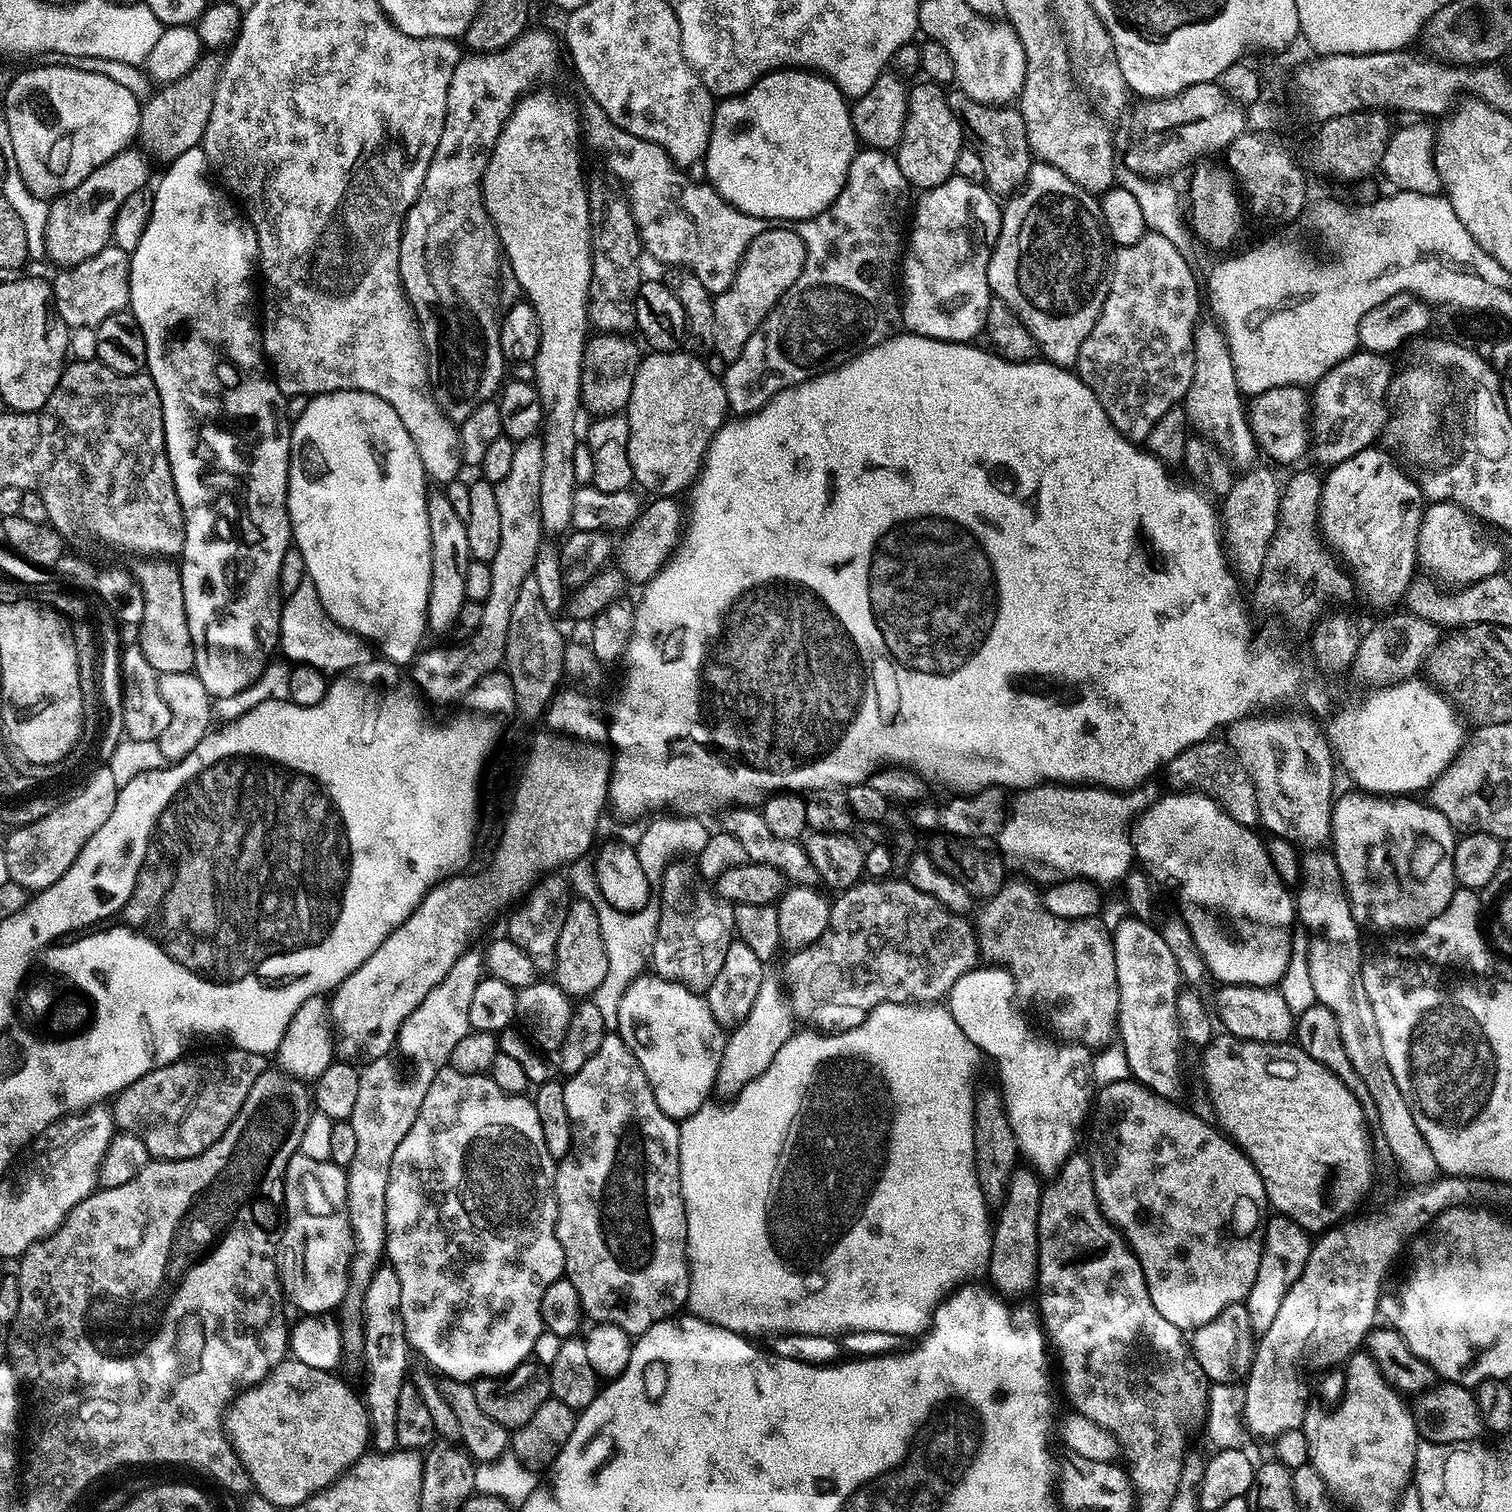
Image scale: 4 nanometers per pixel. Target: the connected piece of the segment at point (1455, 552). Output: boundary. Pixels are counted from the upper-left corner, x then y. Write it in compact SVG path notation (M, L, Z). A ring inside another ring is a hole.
M1432 502L1425 507L1416 542L1416 563L1437 580L1437 585L1459 590L1501 571L1503 551L1497 545L1495 548L1492 544L1483 544L1475 526L1473 517L1456 504Z

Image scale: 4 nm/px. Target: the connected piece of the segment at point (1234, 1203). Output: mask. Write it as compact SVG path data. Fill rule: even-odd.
M1131 1078L1116 1081L1101 1087L1094 1096L1094 1107L1090 1112L1090 1124L1092 1120L1092 1133L1088 1136L1088 1149L1086 1155L1092 1167L1094 1178L1094 1190L1100 1203L1100 1209L1104 1217L1108 1219L1120 1235L1128 1241L1128 1247L1138 1258L1142 1266L1142 1274L1146 1278L1146 1286L1150 1290L1150 1302L1154 1302L1158 1314L1166 1318L1166 1322L1174 1322L1181 1332L1188 1334L1201 1328L1206 1322L1210 1322L1226 1306L1239 1304L1247 1300L1250 1294L1250 1286L1254 1286L1254 1278L1258 1278L1258 1262L1262 1262L1262 1250L1264 1249L1264 1226L1266 1217L1270 1212L1270 1205L1266 1198L1266 1190L1262 1186L1262 1178L1241 1148L1228 1139L1223 1131L1215 1123L1203 1120L1184 1108L1179 1108L1175 1099L1167 1096L1159 1096L1157 1092L1147 1088Z

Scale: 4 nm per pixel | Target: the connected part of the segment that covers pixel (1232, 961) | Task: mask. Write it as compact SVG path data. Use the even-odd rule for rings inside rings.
M1187 790L1177 791L1176 796L1161 795L1160 799L1147 808L1144 813L1141 813L1138 818L1138 823L1134 828L1134 845L1135 855L1140 856L1148 864L1153 864L1162 875L1168 880L1173 880L1176 883L1176 896L1180 899L1179 915L1184 917L1188 923L1190 934L1194 934L1194 942L1198 946L1198 950L1204 959L1205 969L1209 973L1212 972L1220 979L1221 985L1225 984L1253 984L1259 988L1270 988L1279 985L1283 976L1286 974L1288 963L1291 956L1291 942L1293 933L1288 930L1292 920L1297 919L1296 906L1294 903L1293 893L1290 891L1289 885L1278 874L1278 870L1274 866L1274 862L1270 862L1270 854L1263 839L1259 840L1253 829L1242 826L1238 822L1234 822L1234 818L1230 818L1230 814L1224 811L1216 801L1204 795L1203 792L1190 792Z

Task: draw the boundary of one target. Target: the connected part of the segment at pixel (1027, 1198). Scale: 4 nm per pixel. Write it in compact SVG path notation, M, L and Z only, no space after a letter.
M1031 1170L1013 1172L1006 1198L998 1206L1000 1214L995 1215L992 1228L992 1249L988 1263L987 1279L992 1279L991 1287L1001 1297L1024 1296L1037 1287L1038 1270L1038 1214L1040 1213L1041 1181Z

